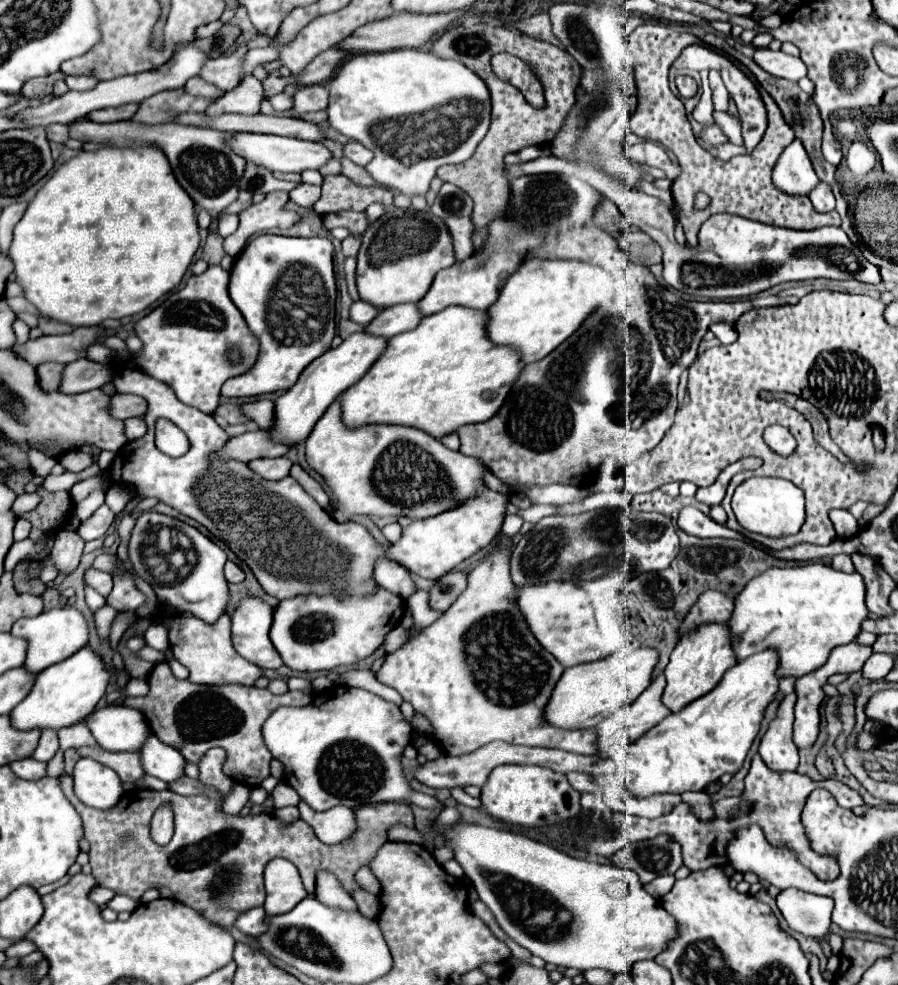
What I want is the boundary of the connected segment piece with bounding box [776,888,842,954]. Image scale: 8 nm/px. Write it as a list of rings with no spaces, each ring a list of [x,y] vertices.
[[[788,888],[776,896],[776,906],[794,932],[810,938],[824,938],[830,944],[832,954],[838,954],[842,938],[830,930],[832,898]]]

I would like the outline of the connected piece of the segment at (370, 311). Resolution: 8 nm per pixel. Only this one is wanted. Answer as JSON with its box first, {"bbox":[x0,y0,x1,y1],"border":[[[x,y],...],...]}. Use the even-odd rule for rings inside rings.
{"bbox":[350,300,380,326],"border":[[[358,300],[358,302],[354,302],[352,308],[350,308],[350,318],[352,318],[354,322],[362,324],[362,326],[368,326],[368,324],[378,316],[378,312],[380,312],[378,306],[374,306],[374,304],[370,304],[370,302],[364,302],[364,300]]]}

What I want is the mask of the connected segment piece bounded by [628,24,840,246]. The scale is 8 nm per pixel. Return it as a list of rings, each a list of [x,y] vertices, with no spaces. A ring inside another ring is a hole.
[[[642,24],[630,34],[628,42],[636,58],[636,90],[638,90],[638,108],[636,108],[636,114],[632,116],[632,132],[646,140],[658,142],[676,154],[678,164],[680,164],[680,174],[678,178],[672,180],[671,192],[674,194],[674,200],[682,208],[680,222],[684,226],[684,234],[690,246],[696,244],[696,232],[700,230],[700,224],[718,212],[738,214],[762,224],[784,226],[784,228],[794,228],[794,230],[816,230],[822,226],[840,226],[838,212],[818,214],[814,212],[810,198],[784,196],[782,192],[776,192],[776,188],[772,188],[772,180],[770,180],[772,168],[778,156],[782,154],[782,150],[794,140],[794,136],[792,136],[792,128],[788,128],[788,124],[780,116],[780,110],[762,88],[760,88],[760,98],[764,100],[766,112],[772,112],[764,138],[752,150],[752,154],[736,156],[728,162],[722,162],[720,158],[712,156],[708,150],[704,150],[696,142],[696,136],[692,134],[692,126],[686,120],[686,112],[680,98],[676,98],[668,88],[668,68],[686,46],[698,44],[700,40],[688,32],[676,32],[672,28],[656,26],[656,24]],[[698,192],[712,196],[712,204],[706,210],[692,208],[694,196]]]

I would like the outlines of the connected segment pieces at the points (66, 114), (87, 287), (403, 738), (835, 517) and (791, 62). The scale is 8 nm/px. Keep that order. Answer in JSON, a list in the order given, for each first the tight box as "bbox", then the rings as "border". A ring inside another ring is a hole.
[{"bbox":[18,44,210,128],"border":[[[188,44],[188,46],[180,48],[170,62],[162,64],[156,70],[148,70],[148,72],[140,72],[140,74],[130,74],[130,76],[118,76],[118,78],[112,78],[112,80],[106,80],[106,82],[98,82],[96,88],[86,90],[86,92],[72,92],[70,90],[64,96],[52,98],[46,104],[40,104],[36,108],[26,108],[18,116],[22,116],[26,120],[28,128],[32,128],[32,126],[48,126],[48,124],[54,124],[54,122],[70,124],[76,118],[86,116],[86,114],[90,114],[94,110],[102,110],[102,108],[110,108],[110,106],[122,106],[122,104],[128,104],[128,102],[142,102],[142,100],[150,98],[156,92],[172,90],[172,88],[182,88],[182,84],[186,84],[188,78],[200,74],[202,66],[208,60],[210,60],[210,56],[204,50],[196,48],[194,44]]]},{"bbox":[8,148,200,326],"border":[[[100,148],[96,152],[80,152],[72,160],[64,162],[52,178],[40,188],[40,192],[34,196],[34,200],[28,204],[26,214],[14,228],[14,240],[8,250],[8,256],[14,264],[16,282],[20,284],[24,298],[36,306],[36,310],[42,316],[48,316],[52,320],[58,320],[62,324],[70,326],[96,326],[108,318],[124,318],[138,314],[146,310],[152,302],[156,302],[160,296],[176,288],[186,272],[186,268],[192,262],[192,256],[196,254],[200,244],[198,224],[196,224],[196,206],[192,200],[188,200],[188,194],[180,184],[176,184],[176,178],[172,174],[172,168],[156,148]]]},{"bbox":[264,686,440,812],"border":[[[332,686],[324,692],[320,692],[308,706],[304,708],[278,708],[264,724],[264,742],[268,746],[268,750],[272,752],[272,756],[276,760],[280,760],[284,764],[284,780],[300,794],[300,798],[316,812],[324,812],[324,810],[330,810],[334,806],[348,806],[348,808],[360,808],[362,804],[376,804],[376,802],[402,802],[402,800],[408,800],[408,804],[416,804],[416,806],[422,806],[422,808],[436,808],[440,806],[440,802],[432,796],[426,796],[422,792],[416,792],[410,788],[404,772],[402,772],[402,754],[404,754],[404,748],[412,742],[412,726],[410,722],[402,716],[400,708],[392,702],[386,702],[382,700],[380,696],[364,690],[364,688],[348,688],[348,686]]]},{"bbox":[830,510,858,536],"border":[[[830,510],[830,520],[838,536],[854,536],[858,532],[858,522],[848,510]]]},{"bbox":[752,48,806,82],"border":[[[762,48],[762,50],[756,50],[752,60],[762,68],[766,70],[768,74],[776,76],[776,78],[786,78],[786,80],[792,80],[792,82],[798,82],[800,78],[806,76],[806,66],[800,58],[794,58],[794,56],[788,56],[784,52],[772,52],[768,48]]]}]

